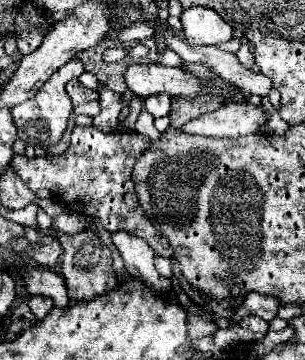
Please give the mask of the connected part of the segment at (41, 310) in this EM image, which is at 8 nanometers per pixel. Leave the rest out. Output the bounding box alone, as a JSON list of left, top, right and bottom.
[29,296,53,320]

